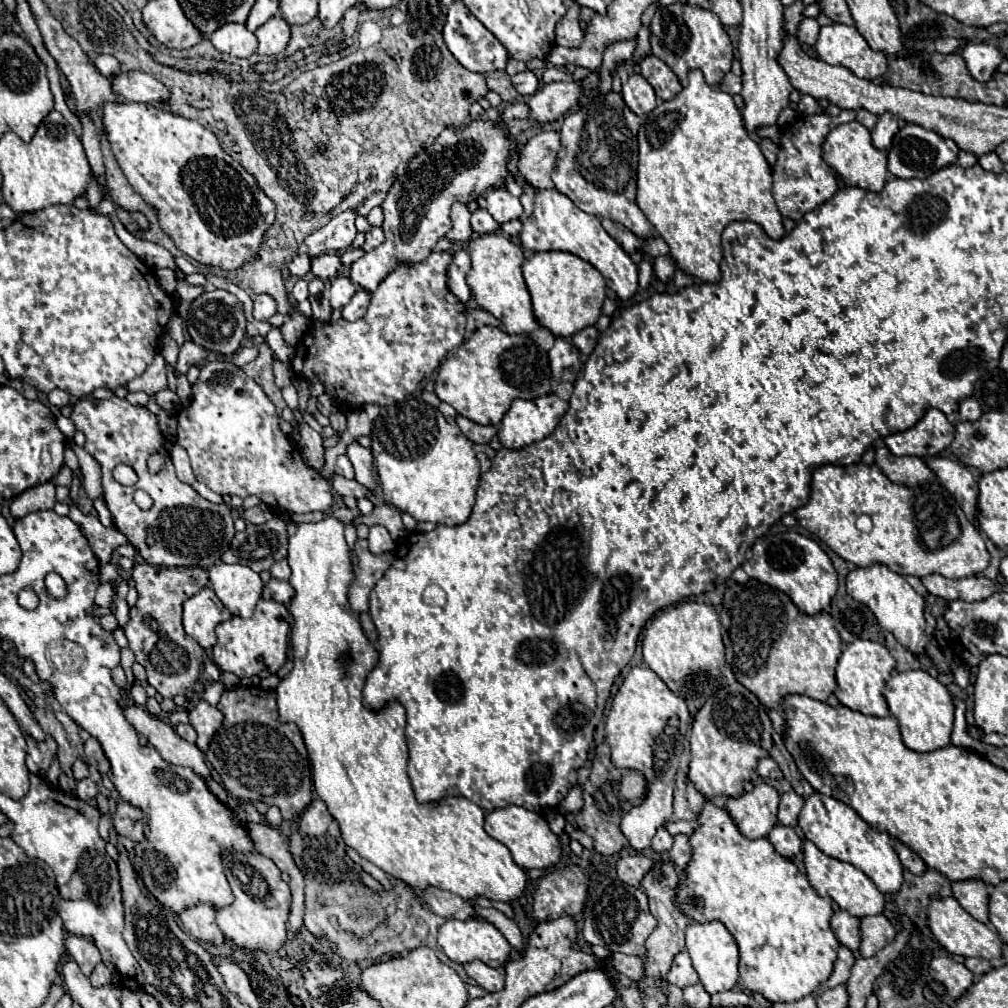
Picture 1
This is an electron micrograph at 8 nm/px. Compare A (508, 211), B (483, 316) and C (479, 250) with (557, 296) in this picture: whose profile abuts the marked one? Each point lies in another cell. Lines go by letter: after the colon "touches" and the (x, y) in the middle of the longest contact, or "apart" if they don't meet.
A: apart
B: apart
C: touches (529, 293)

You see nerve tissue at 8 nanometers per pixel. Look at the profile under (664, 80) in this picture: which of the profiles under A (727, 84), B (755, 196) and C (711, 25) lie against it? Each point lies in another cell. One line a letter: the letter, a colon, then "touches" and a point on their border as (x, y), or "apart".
A: apart
B: touches (671, 98)
C: touches (669, 67)

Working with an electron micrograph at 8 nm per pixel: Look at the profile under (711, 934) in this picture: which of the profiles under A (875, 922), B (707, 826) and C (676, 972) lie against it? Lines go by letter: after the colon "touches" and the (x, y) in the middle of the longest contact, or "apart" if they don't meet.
A: apart
B: touches (732, 936)
C: touches (692, 965)

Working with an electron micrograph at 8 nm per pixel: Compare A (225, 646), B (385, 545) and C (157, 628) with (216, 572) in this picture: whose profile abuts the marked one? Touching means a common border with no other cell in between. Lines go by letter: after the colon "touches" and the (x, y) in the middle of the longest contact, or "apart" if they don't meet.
A: touches (253, 612)
B: apart
C: touches (208, 577)

